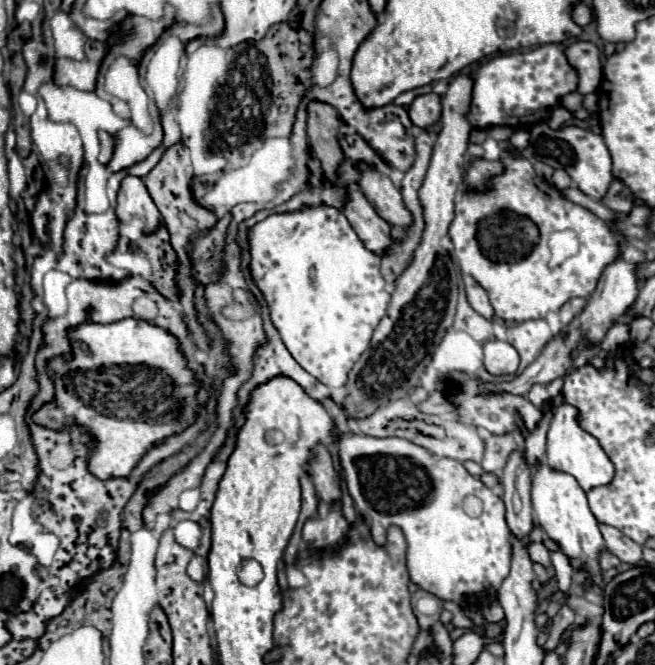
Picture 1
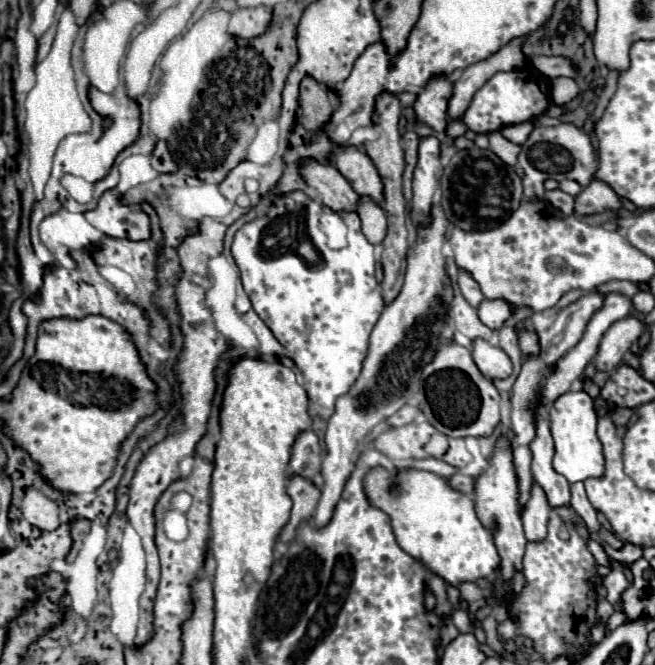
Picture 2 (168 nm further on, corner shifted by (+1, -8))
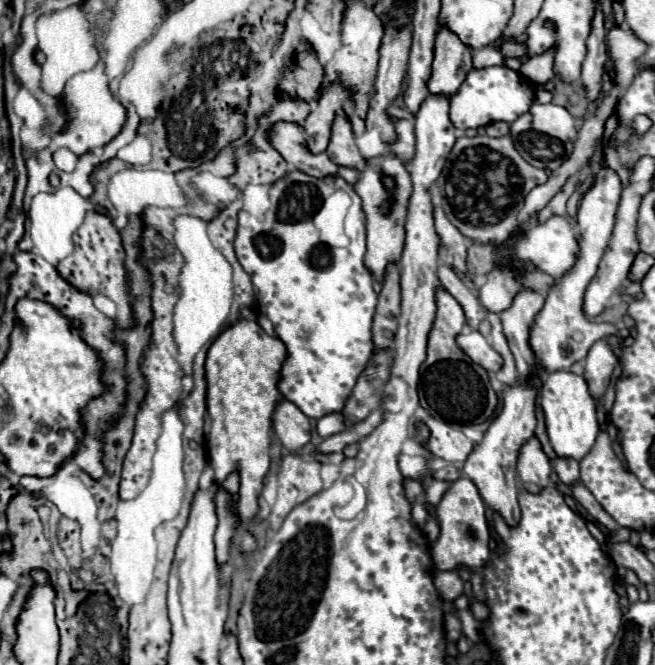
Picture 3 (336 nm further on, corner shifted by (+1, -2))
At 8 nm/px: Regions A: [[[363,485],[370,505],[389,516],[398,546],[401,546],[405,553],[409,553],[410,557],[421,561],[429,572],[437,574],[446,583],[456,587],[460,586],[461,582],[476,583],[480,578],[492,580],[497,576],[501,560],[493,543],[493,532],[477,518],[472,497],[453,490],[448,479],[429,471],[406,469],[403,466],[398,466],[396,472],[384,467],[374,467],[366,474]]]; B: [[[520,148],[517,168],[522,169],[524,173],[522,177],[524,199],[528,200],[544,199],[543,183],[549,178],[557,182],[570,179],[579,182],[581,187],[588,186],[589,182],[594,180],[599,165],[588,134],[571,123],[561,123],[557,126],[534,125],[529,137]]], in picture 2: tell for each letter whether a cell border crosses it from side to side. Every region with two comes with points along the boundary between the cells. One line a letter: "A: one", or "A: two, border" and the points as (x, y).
A: one
B: one

